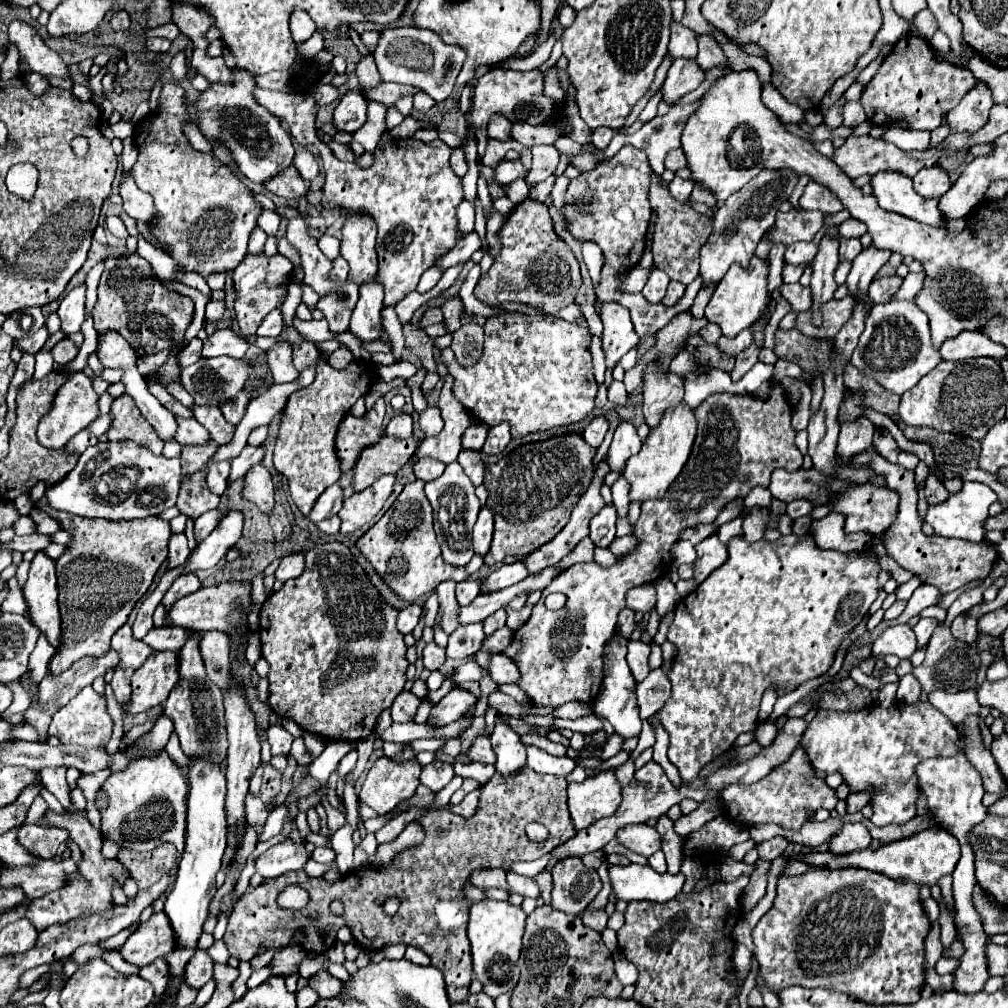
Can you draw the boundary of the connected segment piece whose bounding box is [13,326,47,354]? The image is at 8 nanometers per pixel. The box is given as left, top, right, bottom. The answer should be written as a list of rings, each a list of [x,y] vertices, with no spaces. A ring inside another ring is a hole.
[[[43,326],[41,330],[37,330],[29,336],[13,340],[13,348],[19,348],[23,354],[37,354],[45,342],[47,342],[47,328]]]

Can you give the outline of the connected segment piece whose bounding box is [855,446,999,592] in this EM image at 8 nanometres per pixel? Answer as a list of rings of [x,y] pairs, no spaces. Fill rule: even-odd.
[[[871,446],[871,450],[867,450],[867,454],[859,454],[859,458],[855,458],[855,466],[871,466],[871,470],[875,474],[883,474],[887,486],[891,490],[895,490],[901,496],[899,502],[899,514],[897,520],[893,522],[893,526],[885,532],[883,536],[883,544],[887,548],[887,552],[909,572],[917,574],[921,578],[923,584],[933,584],[937,586],[941,592],[953,592],[973,580],[983,580],[987,578],[993,562],[999,558],[997,550],[989,544],[989,542],[967,542],[967,540],[957,540],[957,538],[943,538],[943,536],[925,536],[921,532],[921,520],[917,516],[917,486],[915,486],[915,474],[913,470],[907,470],[899,464],[891,464],[887,462],[883,456],[879,456],[875,452],[875,448]]]

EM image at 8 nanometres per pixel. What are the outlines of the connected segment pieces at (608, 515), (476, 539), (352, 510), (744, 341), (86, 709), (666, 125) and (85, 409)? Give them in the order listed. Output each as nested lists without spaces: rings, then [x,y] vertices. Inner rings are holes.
[[[605,504],[591,520],[591,540],[595,546],[607,548],[611,540],[615,538],[615,520],[617,520],[617,508],[615,504]]]
[[[483,506],[481,512],[479,512],[479,518],[477,518],[477,524],[473,528],[473,548],[475,548],[475,552],[485,556],[489,552],[491,540],[493,540],[493,514],[487,506]]]
[[[383,476],[373,482],[363,492],[355,492],[345,500],[339,518],[341,518],[341,534],[351,534],[359,530],[363,524],[371,522],[373,516],[383,508],[387,496],[391,494],[395,484],[395,476]]]
[[[747,328],[747,330],[743,330],[741,334],[737,334],[733,340],[731,340],[731,338],[721,336],[721,338],[717,340],[717,348],[719,348],[723,354],[739,356],[745,348],[749,348],[749,346],[751,346],[751,342],[753,342],[753,338],[751,338],[751,330]]]
[[[91,686],[83,688],[75,698],[71,698],[59,712],[55,712],[53,722],[47,730],[47,736],[59,738],[63,744],[81,744],[81,746],[105,746],[111,738],[113,720],[107,714],[105,696],[99,696]]]
[[[699,100],[685,104],[685,106],[673,106],[665,116],[657,116],[651,122],[643,124],[643,128],[633,136],[623,136],[619,132],[615,132],[611,144],[605,150],[593,148],[593,154],[597,156],[599,162],[603,162],[603,160],[611,160],[623,144],[633,144],[635,148],[641,148],[649,154],[653,172],[657,174],[659,182],[663,182],[663,178],[661,178],[665,172],[663,160],[669,150],[681,146],[679,140],[683,134],[683,126],[687,124],[687,118],[695,112],[695,108],[699,108]]]
[[[73,374],[67,384],[63,384],[55,396],[53,408],[47,416],[41,418],[37,438],[45,448],[61,448],[65,446],[79,430],[87,428],[99,416],[99,396],[95,394],[91,380],[85,374]]]

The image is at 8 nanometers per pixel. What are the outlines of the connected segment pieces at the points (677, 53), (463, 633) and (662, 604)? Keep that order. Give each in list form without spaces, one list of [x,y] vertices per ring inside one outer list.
[[[679,22],[671,24],[671,40],[669,40],[669,56],[693,60],[697,56],[697,40],[695,32],[683,28]]]
[[[481,622],[479,624],[459,626],[459,630],[455,630],[449,636],[447,656],[457,658],[457,660],[473,656],[481,648],[483,640],[485,640],[485,634],[483,634],[483,624]]]
[[[669,576],[659,578],[659,580],[655,582],[655,588],[657,588],[657,604],[655,604],[655,606],[657,606],[659,616],[663,618],[667,612],[673,612],[673,610],[675,610],[677,602],[679,602],[681,598],[679,598],[679,594],[677,594],[677,590],[675,590],[675,584],[671,582]]]

